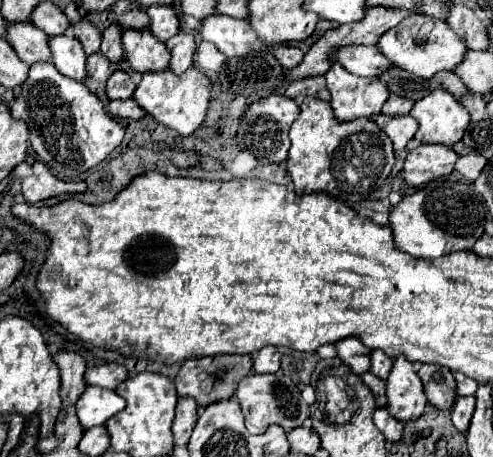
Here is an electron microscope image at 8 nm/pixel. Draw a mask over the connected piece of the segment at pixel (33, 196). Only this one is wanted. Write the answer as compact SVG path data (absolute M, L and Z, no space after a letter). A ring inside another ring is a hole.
M33 163L33 175L25 177L21 183L21 191L27 203L39 203L43 199L61 193L81 193L85 189L87 187L83 181L75 183L75 181L61 181L53 177L43 163Z

